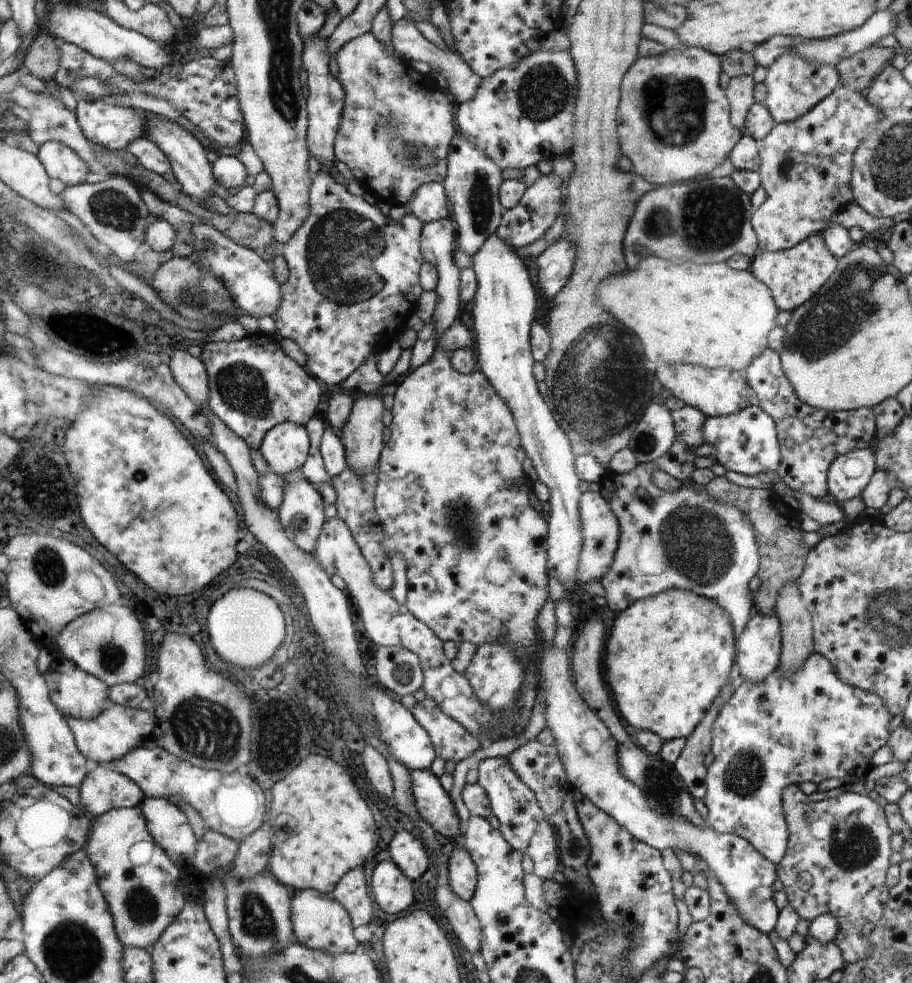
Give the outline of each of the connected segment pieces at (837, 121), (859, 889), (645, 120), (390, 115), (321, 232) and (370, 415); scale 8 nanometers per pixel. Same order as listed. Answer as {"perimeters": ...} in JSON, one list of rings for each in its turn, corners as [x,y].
{"perimeters":[[[[838,86],[806,116],[790,123],[775,123],[759,142],[761,187],[767,197],[751,216],[758,252],[785,251],[807,236],[818,235],[830,226],[834,213],[854,202],[849,186],[853,154],[882,117],[864,95]]],[[[789,785],[786,792],[781,792],[781,800],[786,800],[785,820],[790,820],[790,852],[785,852],[786,860],[781,860],[776,865],[778,880],[784,884],[789,905],[797,910],[800,919],[812,922],[822,913],[830,913],[840,922],[840,926],[846,928],[846,932],[838,933],[833,941],[842,949],[845,959],[852,964],[866,956],[868,942],[865,939],[881,920],[888,900],[888,888],[884,884],[886,870],[890,868],[888,858],[892,854],[892,832],[890,825],[886,824],[888,817],[866,795],[843,790],[838,797],[808,802],[807,796],[797,785]]],[[[698,47],[669,49],[658,56],[640,57],[629,68],[621,83],[621,106],[618,107],[618,132],[622,152],[628,156],[636,175],[654,186],[686,183],[708,174],[740,142],[740,132],[730,122],[730,106],[720,88],[718,55]]],[[[373,31],[367,32],[365,35],[357,36],[344,43],[340,52],[336,54],[339,73],[336,78],[340,81],[345,94],[345,103],[343,106],[341,121],[339,122],[338,132],[333,144],[336,160],[340,160],[350,168],[350,172],[354,175],[356,183],[359,183],[364,189],[368,190],[377,200],[387,202],[392,207],[400,204],[406,207],[409,200],[416,194],[418,188],[424,183],[442,183],[448,175],[449,165],[448,156],[450,155],[450,147],[452,147],[458,128],[456,127],[455,110],[456,105],[451,104],[446,95],[446,90],[441,89],[430,73],[420,73],[416,71],[411,64],[398,57],[394,52],[389,51],[377,39]]],[[[320,171],[316,175],[313,188],[310,191],[310,216],[298,228],[296,234],[288,242],[285,242],[279,250],[279,253],[284,255],[286,259],[289,277],[281,285],[280,304],[276,308],[275,314],[271,316],[275,322],[275,332],[278,332],[284,338],[294,340],[300,346],[300,350],[306,355],[304,367],[310,374],[320,378],[326,384],[339,384],[348,378],[367,358],[380,355],[382,351],[390,348],[403,335],[404,326],[406,326],[408,318],[416,312],[416,308],[418,308],[416,304],[418,304],[418,298],[422,294],[422,288],[420,288],[420,264],[425,263],[424,252],[422,252],[421,248],[422,231],[424,231],[424,222],[412,213],[407,211],[400,222],[394,224],[390,218],[382,216],[376,206],[370,206],[360,196],[352,196],[344,186],[340,186],[339,182],[334,182],[326,171]]],[[[367,392],[365,396],[360,396],[353,400],[352,412],[349,415],[349,420],[346,422],[345,426],[341,428],[342,430],[342,444],[345,445],[345,457],[349,463],[349,469],[356,473],[359,477],[368,475],[369,473],[374,473],[377,470],[377,467],[380,464],[382,444],[384,444],[384,426],[382,426],[382,400],[378,398],[380,392]]]]}

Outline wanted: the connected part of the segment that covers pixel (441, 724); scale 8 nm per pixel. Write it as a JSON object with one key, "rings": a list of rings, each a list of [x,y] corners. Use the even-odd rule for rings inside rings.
{"rings":[[[432,699],[418,701],[409,711],[430,735],[434,750],[445,762],[462,762],[482,747],[475,736],[446,716]]]}

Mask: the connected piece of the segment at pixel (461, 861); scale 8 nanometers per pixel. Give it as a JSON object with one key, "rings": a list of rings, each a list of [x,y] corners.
{"rings":[[[462,843],[455,844],[450,860],[446,860],[449,870],[450,888],[465,901],[473,898],[477,888],[477,865]]]}

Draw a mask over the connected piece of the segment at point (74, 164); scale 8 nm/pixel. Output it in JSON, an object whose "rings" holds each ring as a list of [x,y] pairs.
{"rings":[[[60,141],[44,143],[40,147],[38,155],[46,165],[50,176],[53,179],[62,180],[62,182],[65,182],[69,187],[86,183],[86,180],[88,180],[88,174],[93,172],[90,168],[89,162],[76,149],[73,149],[70,145],[64,144]]]}

